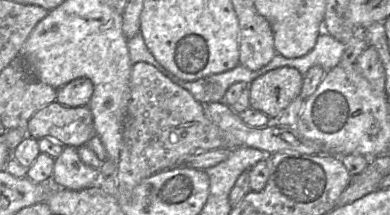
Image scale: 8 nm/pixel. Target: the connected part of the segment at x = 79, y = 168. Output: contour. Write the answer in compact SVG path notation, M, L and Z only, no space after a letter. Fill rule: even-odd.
M64 147L54 161L51 183L55 187L78 191L98 185L102 179L100 170L85 164L76 148Z

